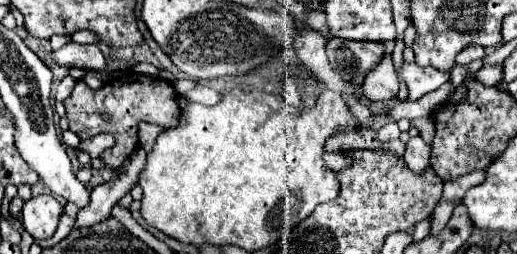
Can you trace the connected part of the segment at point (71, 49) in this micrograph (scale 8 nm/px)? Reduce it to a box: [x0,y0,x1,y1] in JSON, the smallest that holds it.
[53,44,107,70]

